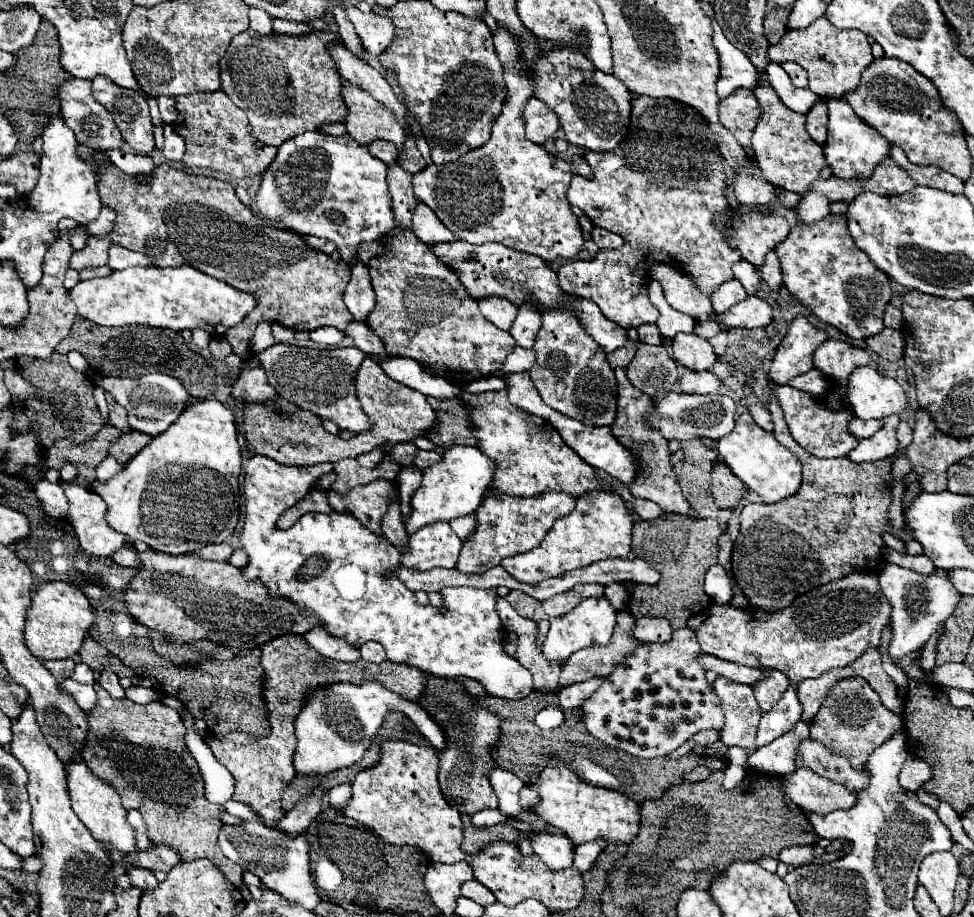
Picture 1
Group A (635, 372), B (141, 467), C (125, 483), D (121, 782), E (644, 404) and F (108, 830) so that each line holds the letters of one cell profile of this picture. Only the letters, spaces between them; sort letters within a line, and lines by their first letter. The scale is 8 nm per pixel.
A
B C
D
E
F

